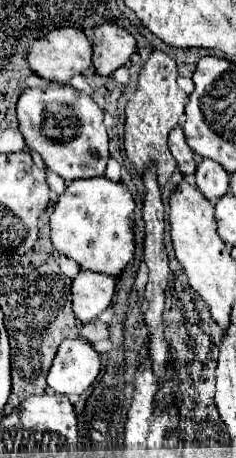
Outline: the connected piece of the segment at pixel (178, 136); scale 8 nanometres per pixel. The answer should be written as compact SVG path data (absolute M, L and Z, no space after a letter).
M173 128L169 134L169 148L173 158L177 160L177 168L181 170L181 174L193 174L197 168L195 162L195 154L191 152L191 148L187 146L185 138L183 138L183 128Z

